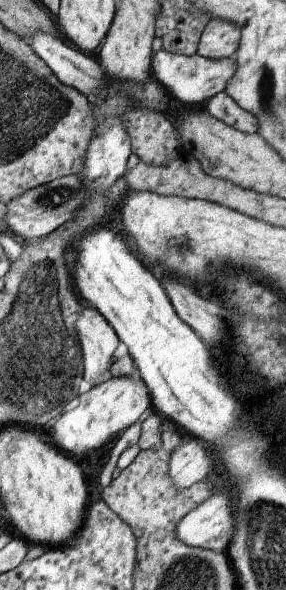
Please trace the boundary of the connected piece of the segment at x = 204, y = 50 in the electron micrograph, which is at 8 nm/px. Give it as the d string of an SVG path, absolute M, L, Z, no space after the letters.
M211 18L201 34L197 54L219 60L235 55L240 46L242 33L233 22Z

